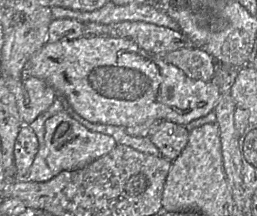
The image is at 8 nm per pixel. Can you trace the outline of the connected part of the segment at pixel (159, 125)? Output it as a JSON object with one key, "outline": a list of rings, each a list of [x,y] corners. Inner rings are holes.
{"outline":[[[158,121],[151,126],[148,137],[158,148],[160,156],[173,161],[186,147],[189,132],[186,126]]]}

